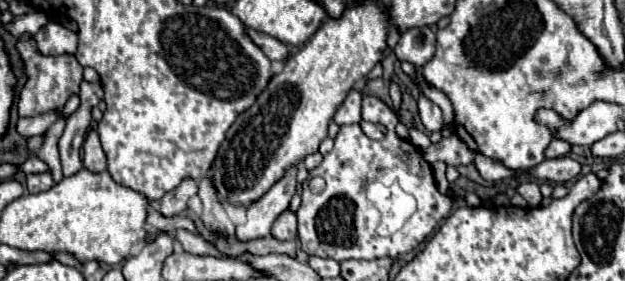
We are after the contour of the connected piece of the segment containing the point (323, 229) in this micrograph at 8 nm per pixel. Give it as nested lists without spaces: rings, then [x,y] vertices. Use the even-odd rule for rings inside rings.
[[[363,95],[363,119],[371,123],[381,123],[387,127],[387,133],[381,141],[369,139],[359,125],[343,125],[335,137],[335,147],[329,151],[321,165],[315,167],[309,177],[321,175],[325,179],[325,189],[321,193],[311,193],[309,179],[303,183],[299,217],[299,239],[307,255],[331,257],[335,261],[345,259],[377,259],[377,257],[397,257],[401,253],[413,251],[425,237],[435,229],[435,225],[449,215],[451,199],[439,193],[433,169],[423,159],[419,147],[411,141],[401,139],[395,133],[397,117],[395,113],[373,95]],[[371,181],[381,181],[391,185],[397,181],[405,193],[411,193],[417,201],[417,211],[391,235],[381,235],[377,229],[383,217],[377,217],[377,211],[369,213],[367,203],[367,185]]]

